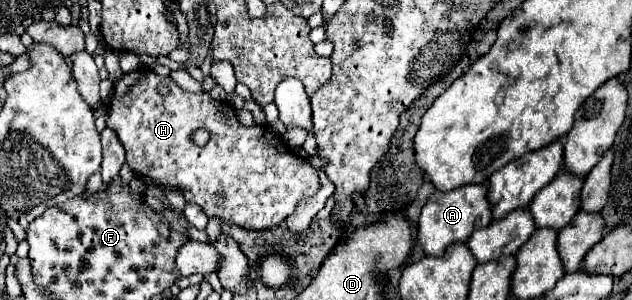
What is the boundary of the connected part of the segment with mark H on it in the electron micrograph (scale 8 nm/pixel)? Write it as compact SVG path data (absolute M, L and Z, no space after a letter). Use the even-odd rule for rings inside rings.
M148 68L122 74L122 78L116 82L106 126L118 134L118 140L126 148L126 162L136 174L160 182L166 190L182 192L186 202L198 204L208 216L216 216L248 230L266 230L278 226L296 210L300 200L318 192L318 174L310 160L294 156L282 136L274 134L266 126L242 126L236 118L236 112L226 102L214 100L210 94L184 92L170 76L160 76ZM158 84L166 84L170 94L160 96L156 92ZM196 130L210 132L206 146L194 144L192 134Z

